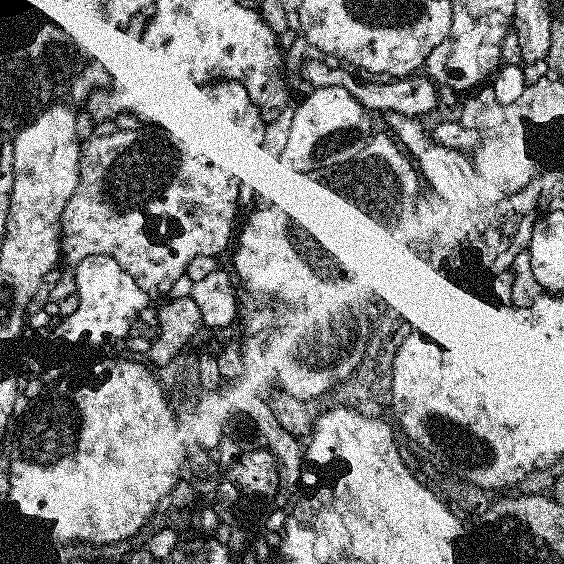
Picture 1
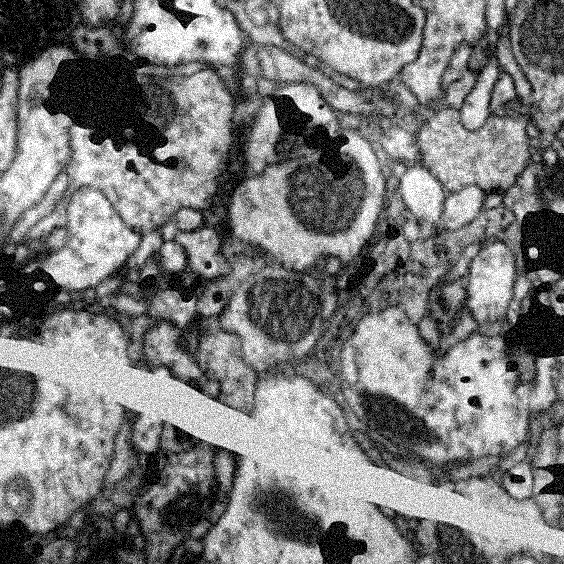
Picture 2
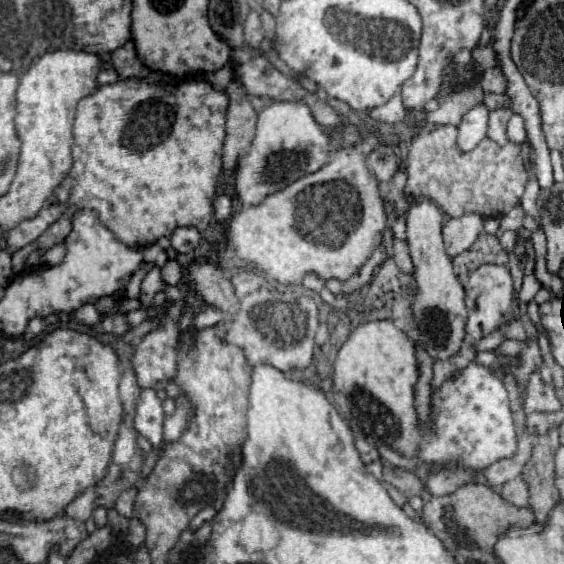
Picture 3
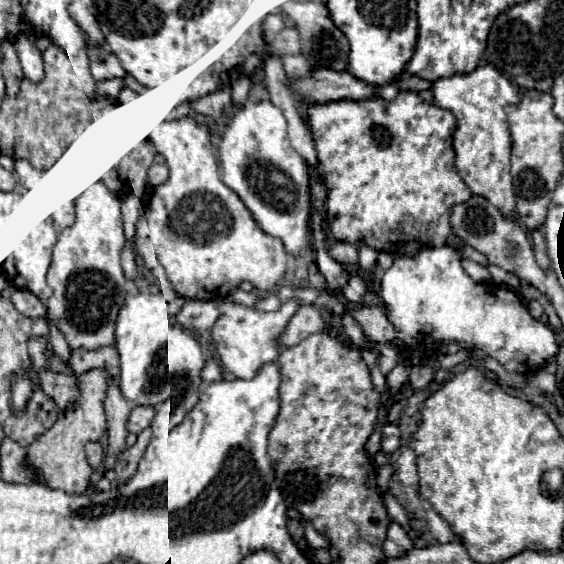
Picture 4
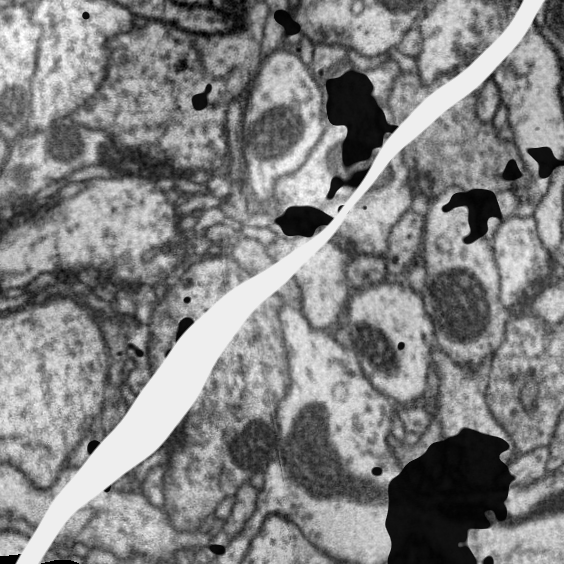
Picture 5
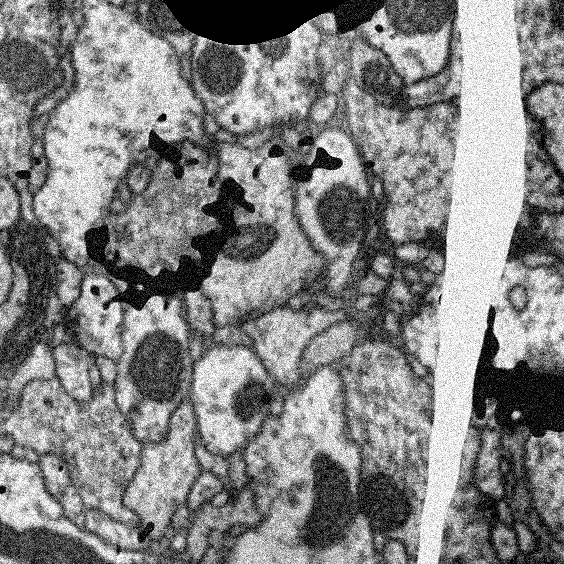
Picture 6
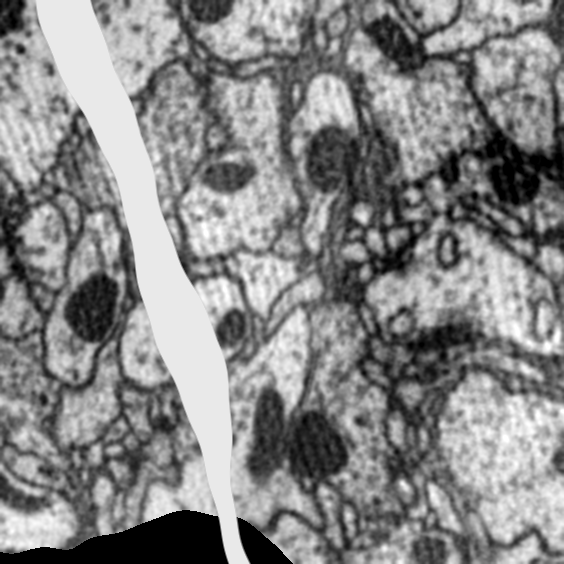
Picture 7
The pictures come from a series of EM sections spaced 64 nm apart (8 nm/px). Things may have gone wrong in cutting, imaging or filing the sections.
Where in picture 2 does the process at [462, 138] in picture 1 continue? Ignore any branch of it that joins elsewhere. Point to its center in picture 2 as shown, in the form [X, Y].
[400, 145]

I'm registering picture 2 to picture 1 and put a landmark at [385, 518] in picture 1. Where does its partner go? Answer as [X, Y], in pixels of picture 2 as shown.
[317, 529]

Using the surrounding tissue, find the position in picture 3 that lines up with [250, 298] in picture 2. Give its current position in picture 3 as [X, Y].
[245, 318]

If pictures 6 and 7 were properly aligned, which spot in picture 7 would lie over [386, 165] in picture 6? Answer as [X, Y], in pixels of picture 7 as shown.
[382, 112]

